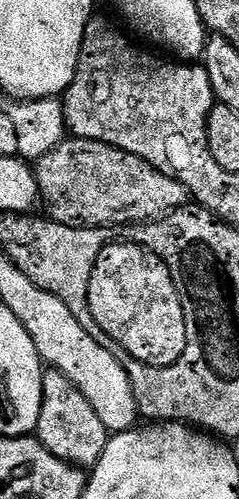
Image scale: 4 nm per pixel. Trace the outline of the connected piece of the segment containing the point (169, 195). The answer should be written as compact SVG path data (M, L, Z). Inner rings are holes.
M66 138L59 146L55 146L47 154L35 161L37 173L37 190L40 203L45 204L48 219L56 224L69 224L72 228L113 228L122 224L140 224L142 222L156 222L168 217L169 212L190 203L189 191L175 178L167 178L155 166L143 162L135 154L127 154L110 144L95 142L94 140L79 140Z

